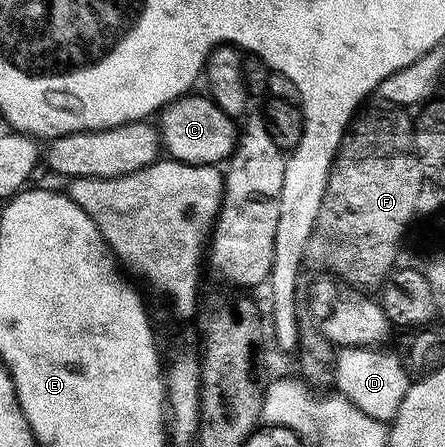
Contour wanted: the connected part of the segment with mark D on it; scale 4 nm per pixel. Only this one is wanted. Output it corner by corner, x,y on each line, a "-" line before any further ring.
342,347
335,356
334,385
336,391
359,406
369,417
382,422
392,421
411,383
411,377
394,353
374,347

